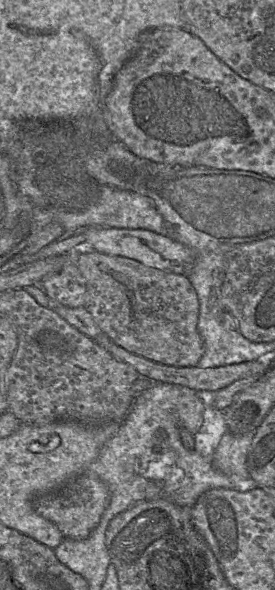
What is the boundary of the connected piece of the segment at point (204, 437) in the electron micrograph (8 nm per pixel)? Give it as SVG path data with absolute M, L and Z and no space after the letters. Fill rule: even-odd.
M197 391L197 395L204 404L204 414L201 428L194 434L194 450L204 457L212 457L227 432L224 411L213 406L213 392Z

